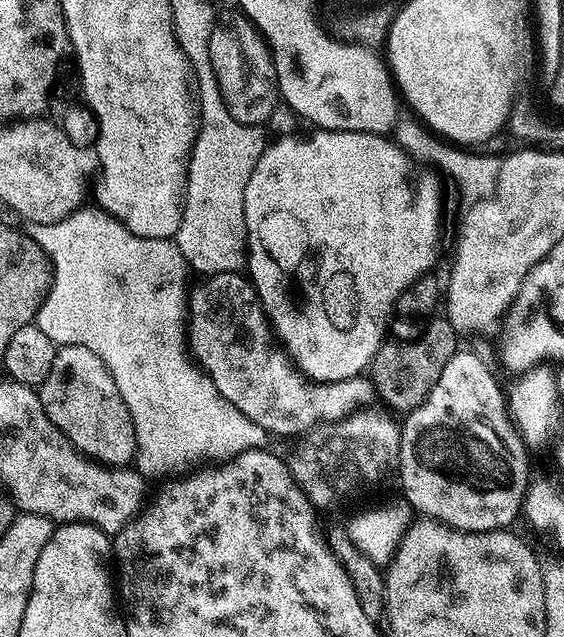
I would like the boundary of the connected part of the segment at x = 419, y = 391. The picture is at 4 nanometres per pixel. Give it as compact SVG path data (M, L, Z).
M433 316L425 325L428 326L425 327L424 334L413 341L385 340L370 366L370 380L375 396L379 400L381 397L390 408L397 409L400 415L413 413L419 405L423 405L430 391L434 391L434 383L438 383L446 363L450 363L450 359L458 351L458 334L447 316Z

